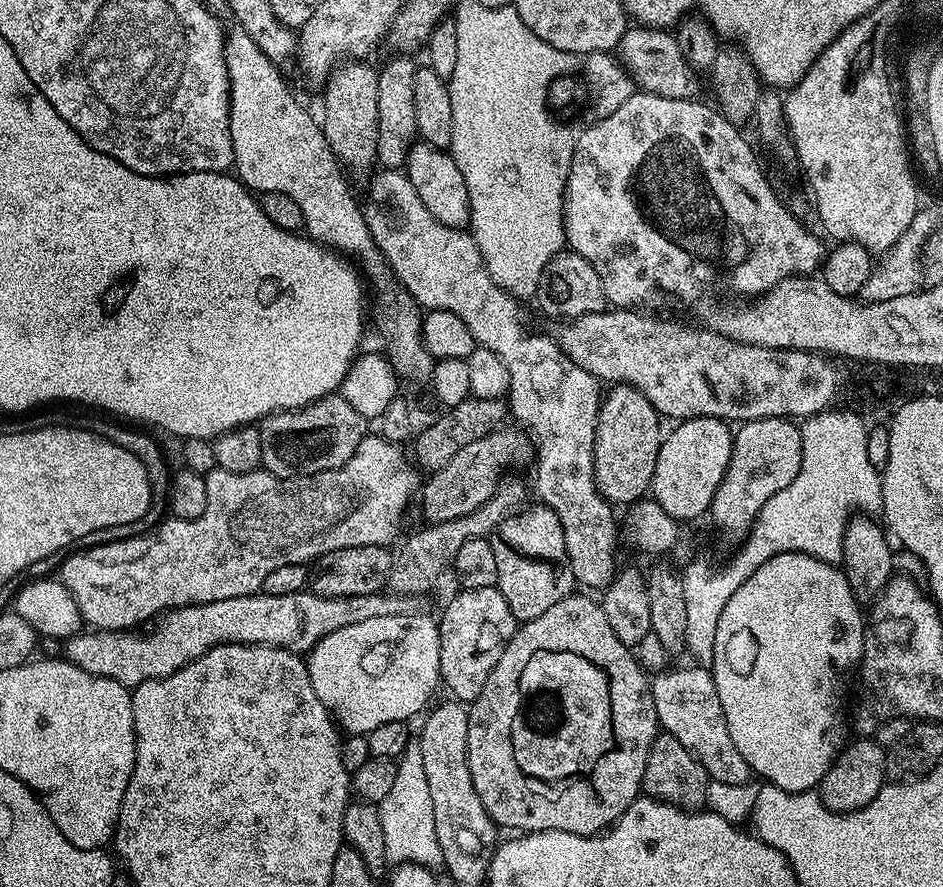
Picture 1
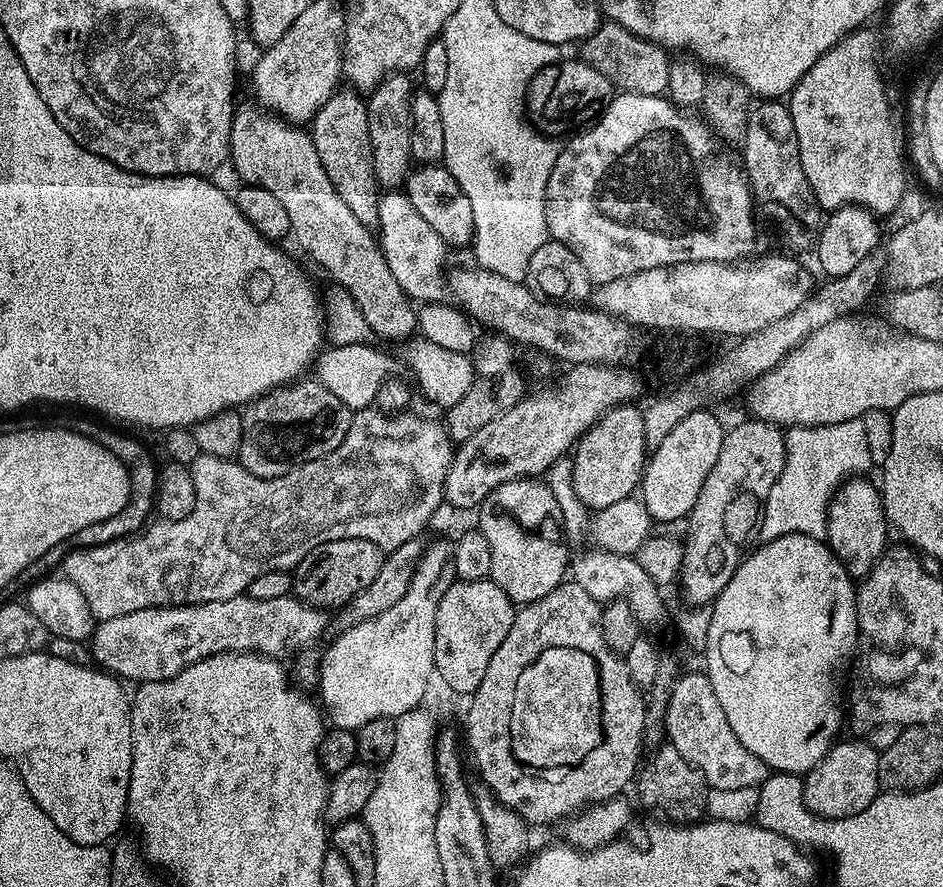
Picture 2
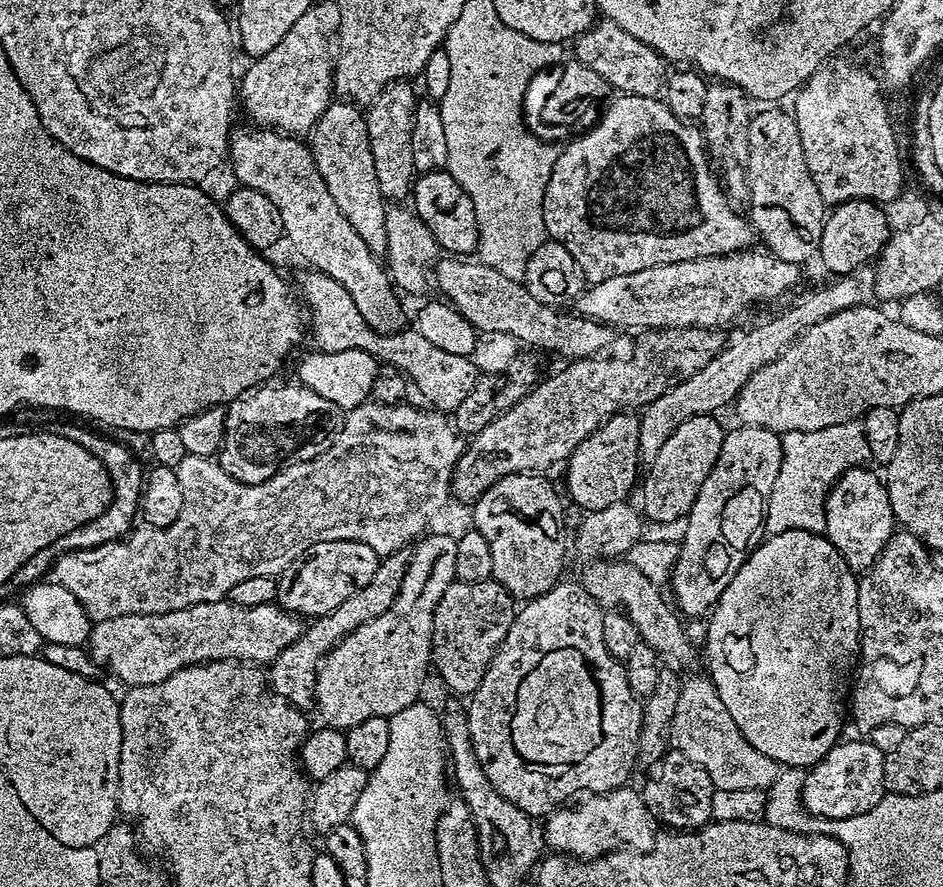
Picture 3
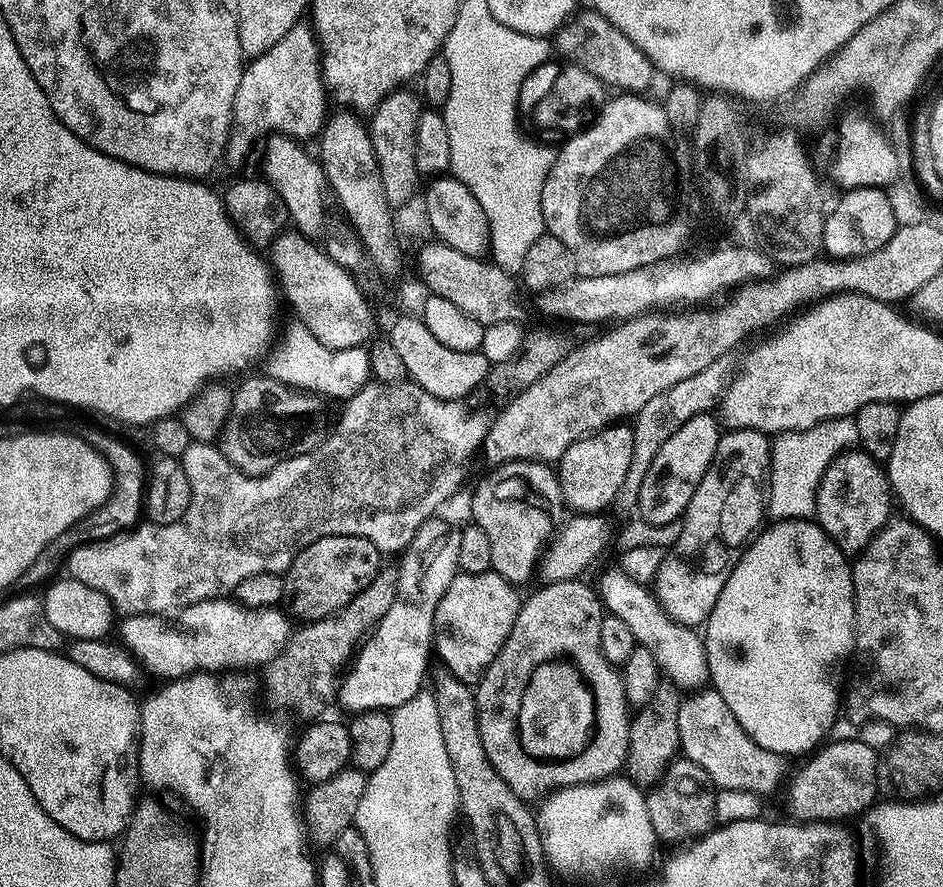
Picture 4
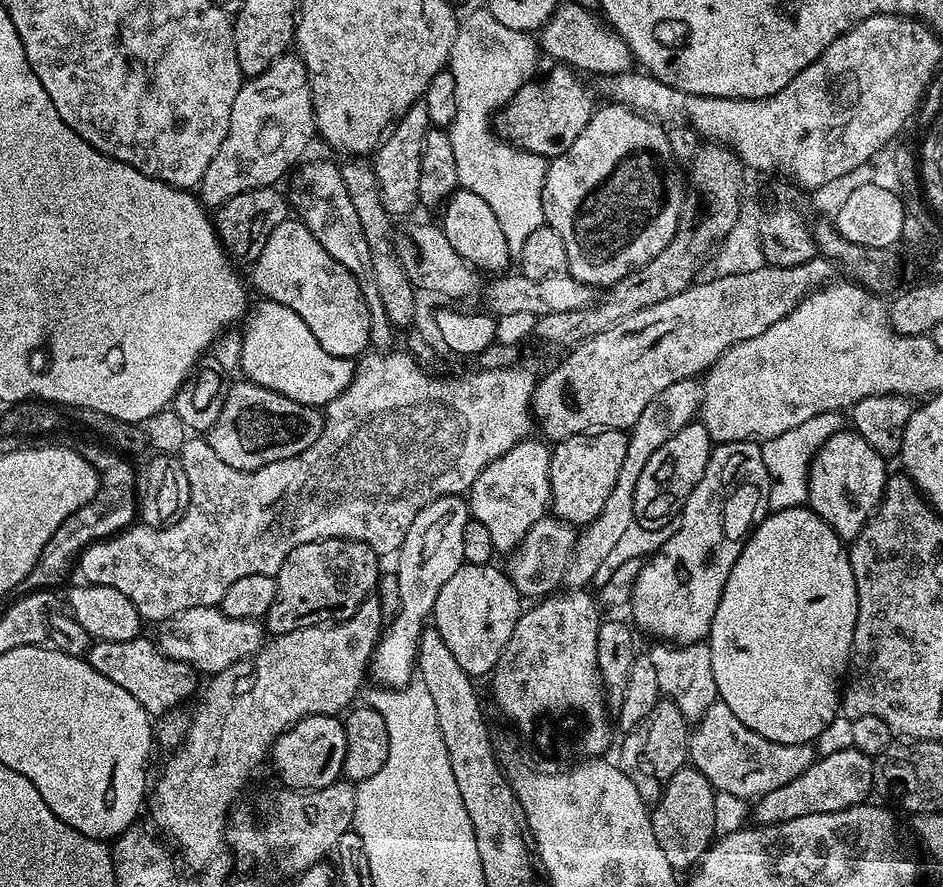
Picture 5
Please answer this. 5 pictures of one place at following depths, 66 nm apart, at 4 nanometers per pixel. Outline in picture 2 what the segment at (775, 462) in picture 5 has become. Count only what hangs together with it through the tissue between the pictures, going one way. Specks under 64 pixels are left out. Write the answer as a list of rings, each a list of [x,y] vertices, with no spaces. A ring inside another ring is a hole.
[[[861,418],[837,424],[819,424],[813,428],[792,426],[784,432],[784,445],[786,446],[784,470],[764,503],[762,519],[758,525],[759,535],[764,535],[764,540],[768,542],[787,536],[827,537],[828,507],[833,497],[845,482],[863,477],[864,472],[872,470],[874,466],[867,445],[865,422]]]

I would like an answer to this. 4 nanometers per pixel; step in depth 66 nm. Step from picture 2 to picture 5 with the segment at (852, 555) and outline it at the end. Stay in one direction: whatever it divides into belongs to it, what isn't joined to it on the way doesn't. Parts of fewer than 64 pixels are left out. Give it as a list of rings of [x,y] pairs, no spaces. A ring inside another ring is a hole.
[[[854,430],[835,432],[830,438],[826,438],[823,446],[814,454],[812,465],[808,467],[807,507],[817,512],[836,531],[841,540],[855,540],[884,497],[884,486],[890,475],[890,469],[884,464],[887,464],[885,457],[880,456],[878,450],[874,450],[874,446],[870,446],[870,442],[866,442],[866,438],[862,438]]]

